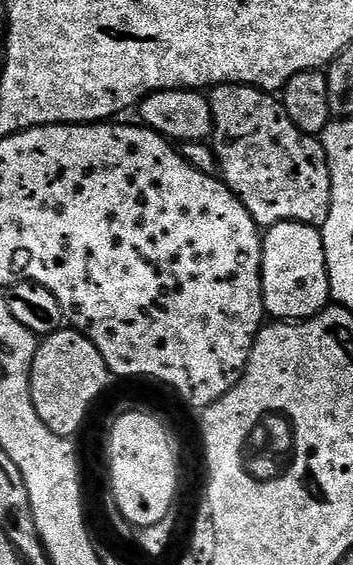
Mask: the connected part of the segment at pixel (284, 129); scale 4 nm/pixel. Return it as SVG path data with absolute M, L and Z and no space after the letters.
M220 84L210 89L209 99L213 114L209 140L219 160L221 179L243 203L245 210L249 210L255 223L264 229L290 220L322 226L331 209L331 171L322 143L297 130L289 114L285 114L282 103L262 88L253 88L250 84Z

